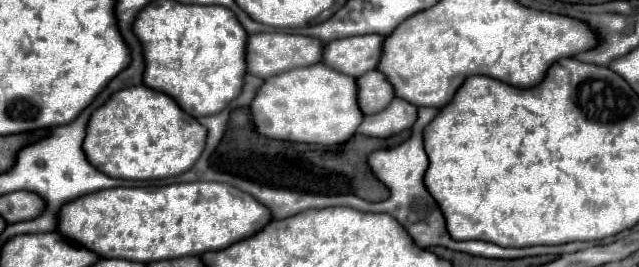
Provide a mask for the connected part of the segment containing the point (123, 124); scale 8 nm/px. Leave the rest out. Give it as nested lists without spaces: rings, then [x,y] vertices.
[[[131,86],[111,94],[109,100],[91,114],[87,122],[87,134],[83,140],[83,152],[99,172],[111,178],[159,180],[189,170],[193,162],[201,156],[201,150],[205,148],[205,134],[205,128],[193,116],[181,112],[173,98],[157,90],[149,90],[147,86]]]

